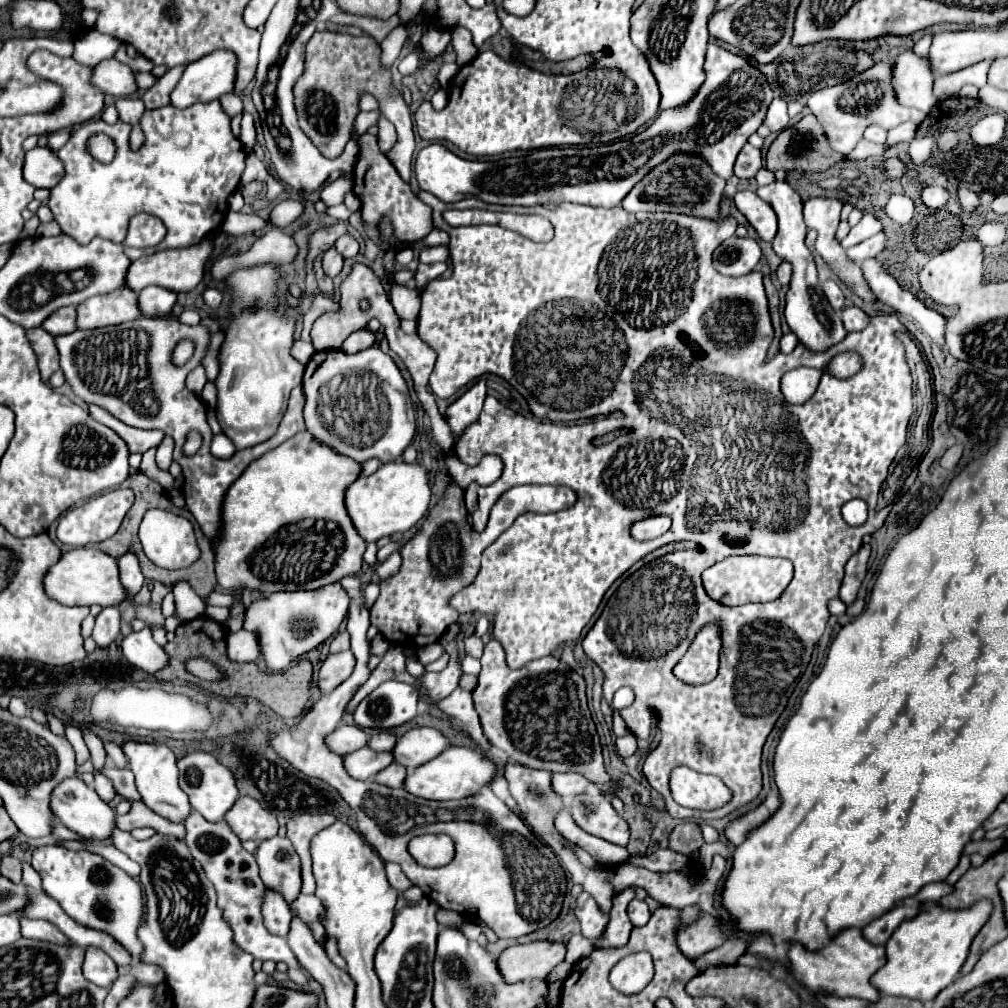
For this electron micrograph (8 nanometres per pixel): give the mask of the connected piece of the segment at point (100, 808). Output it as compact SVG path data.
M79 776L65 778L61 786L57 786L51 794L51 810L53 816L59 818L69 830L87 838L87 840L109 840L111 830L115 828L115 812L103 802L93 788L89 788Z

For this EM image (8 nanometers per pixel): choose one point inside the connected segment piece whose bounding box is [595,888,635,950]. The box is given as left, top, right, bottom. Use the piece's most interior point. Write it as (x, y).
(616, 934)

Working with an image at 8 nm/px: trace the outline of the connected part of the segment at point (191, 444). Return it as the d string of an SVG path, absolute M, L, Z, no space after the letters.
M189 432L189 434L187 434L187 442L185 442L185 446L183 446L183 452L185 452L185 454L195 454L195 452L201 448L201 444L203 444L201 434Z

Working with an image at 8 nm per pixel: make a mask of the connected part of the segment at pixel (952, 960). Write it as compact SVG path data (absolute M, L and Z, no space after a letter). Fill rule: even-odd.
M979 900L971 908L963 910L943 908L939 902L921 904L919 914L911 920L905 920L885 944L887 964L871 978L873 986L877 986L883 996L891 994L931 1002L943 988L947 988L957 978L973 938L989 920L991 912L991 900Z

